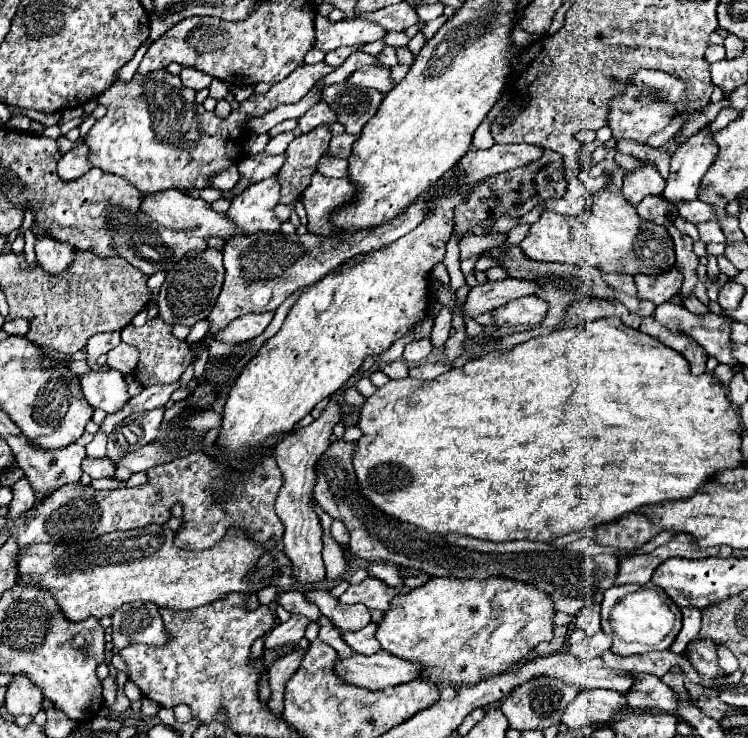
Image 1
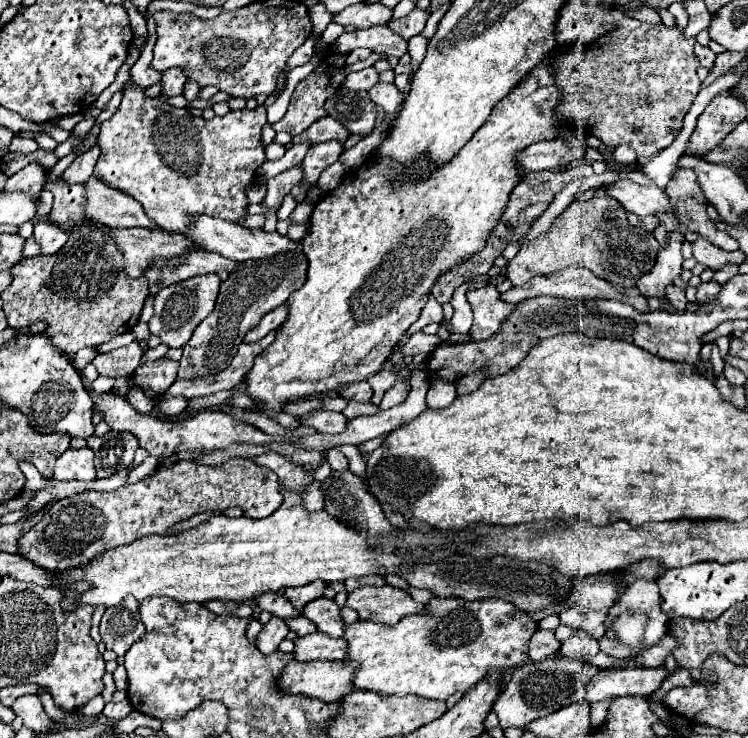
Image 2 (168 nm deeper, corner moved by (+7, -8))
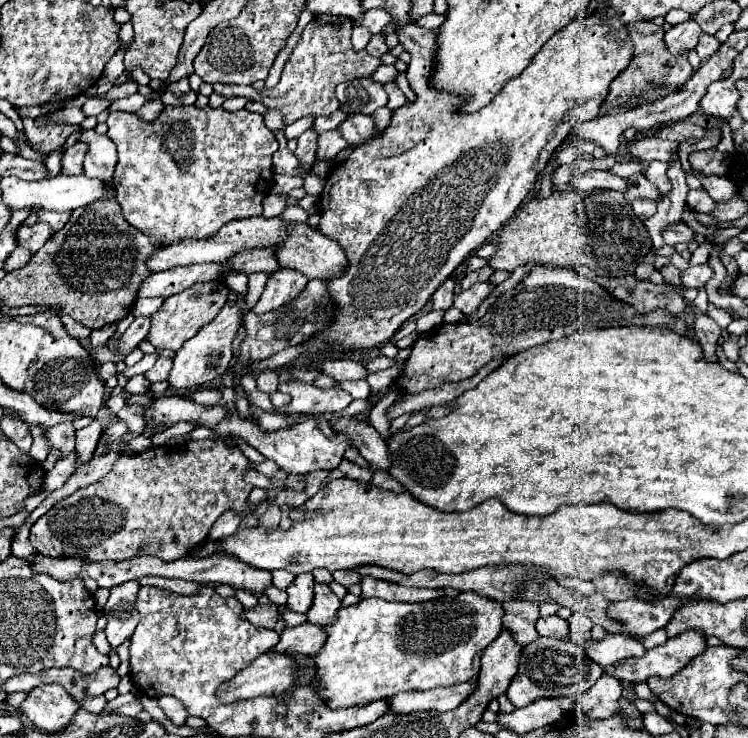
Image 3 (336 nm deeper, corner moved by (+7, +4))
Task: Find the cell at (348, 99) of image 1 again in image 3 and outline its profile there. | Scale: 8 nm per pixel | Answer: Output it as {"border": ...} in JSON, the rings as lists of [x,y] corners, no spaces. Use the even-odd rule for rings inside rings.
{"border":[[[355,78],[339,84],[335,88],[335,96],[339,100],[339,110],[345,114],[373,114],[377,108],[387,104],[387,92],[383,92],[383,84],[371,78]]]}

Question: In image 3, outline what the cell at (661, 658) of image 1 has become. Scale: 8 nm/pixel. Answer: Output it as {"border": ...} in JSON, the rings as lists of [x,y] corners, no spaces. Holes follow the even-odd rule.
{"border":[[[539,638],[521,650],[519,672],[515,674],[507,690],[507,698],[515,708],[523,708],[539,698],[579,696],[587,688],[591,688],[601,674],[603,668],[597,662],[589,660],[577,644],[561,642],[557,638]]]}

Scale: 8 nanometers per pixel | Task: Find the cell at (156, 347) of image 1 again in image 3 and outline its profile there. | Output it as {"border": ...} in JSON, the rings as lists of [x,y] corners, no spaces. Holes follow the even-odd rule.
{"border":[[[159,356],[155,366],[151,370],[145,372],[145,378],[149,382],[161,382],[161,380],[167,380],[169,372],[171,372],[171,366],[173,366],[173,360],[171,358],[165,358],[165,356]]]}

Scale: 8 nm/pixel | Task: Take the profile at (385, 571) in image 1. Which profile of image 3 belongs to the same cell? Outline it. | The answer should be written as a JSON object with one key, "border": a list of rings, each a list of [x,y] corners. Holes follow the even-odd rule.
{"border":[[[335,570],[335,572],[333,572],[333,580],[339,582],[339,584],[343,584],[345,588],[349,588],[351,584],[361,582],[357,570]]]}

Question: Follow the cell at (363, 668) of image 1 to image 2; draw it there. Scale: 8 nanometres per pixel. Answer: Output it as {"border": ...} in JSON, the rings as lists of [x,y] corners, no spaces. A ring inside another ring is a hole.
{"border":[[[291,660],[277,678],[277,688],[285,694],[303,694],[323,702],[337,702],[339,698],[355,692],[355,668],[357,664],[345,664],[345,660],[305,664]]]}

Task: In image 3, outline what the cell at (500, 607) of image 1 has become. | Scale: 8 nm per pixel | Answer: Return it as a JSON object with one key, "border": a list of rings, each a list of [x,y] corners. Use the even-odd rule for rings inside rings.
{"border":[[[461,592],[457,598],[437,598],[419,604],[363,598],[353,606],[339,608],[335,624],[325,626],[327,644],[319,650],[317,656],[309,658],[309,664],[317,668],[317,682],[311,684],[321,688],[323,700],[327,700],[331,708],[347,708],[383,700],[393,696],[395,692],[431,690],[439,686],[469,682],[479,674],[483,650],[501,634],[503,616],[505,610],[503,606],[499,606],[499,602],[483,598],[477,592]]]}

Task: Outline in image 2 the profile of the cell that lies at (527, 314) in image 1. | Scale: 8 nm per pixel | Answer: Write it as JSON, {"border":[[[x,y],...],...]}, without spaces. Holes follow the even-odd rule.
{"border":[[[485,286],[481,290],[469,290],[467,300],[473,310],[473,326],[471,336],[475,340],[483,340],[493,336],[499,330],[499,324],[513,312],[513,304],[501,300],[495,286]]]}

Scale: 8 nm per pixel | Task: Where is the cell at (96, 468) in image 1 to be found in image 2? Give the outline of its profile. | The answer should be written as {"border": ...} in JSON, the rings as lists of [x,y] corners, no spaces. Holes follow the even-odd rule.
{"border":[[[69,448],[57,458],[55,464],[55,480],[95,480],[95,466],[93,466],[93,450],[91,448]]]}

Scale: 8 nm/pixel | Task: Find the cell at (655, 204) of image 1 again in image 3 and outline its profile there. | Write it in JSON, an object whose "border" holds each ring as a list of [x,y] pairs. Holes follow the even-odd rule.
{"border":[[[643,200],[643,202],[633,202],[633,212],[635,216],[639,216],[639,220],[647,220],[657,212],[657,204],[651,200]]]}

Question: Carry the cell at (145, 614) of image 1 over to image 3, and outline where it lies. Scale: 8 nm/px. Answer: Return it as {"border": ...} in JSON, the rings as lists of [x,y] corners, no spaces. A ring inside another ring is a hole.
{"border":[[[137,580],[119,584],[115,590],[111,590],[111,596],[103,608],[103,614],[107,616],[105,634],[111,648],[117,648],[125,640],[129,640],[135,626],[139,624],[139,610],[135,608],[137,590]]]}

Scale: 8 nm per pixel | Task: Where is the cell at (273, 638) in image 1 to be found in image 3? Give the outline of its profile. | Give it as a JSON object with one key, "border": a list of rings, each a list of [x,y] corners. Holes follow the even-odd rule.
{"border":[[[273,602],[259,604],[253,610],[245,610],[243,616],[245,616],[245,620],[249,620],[257,628],[273,630],[275,624],[277,624],[277,620],[279,620],[279,608]]]}

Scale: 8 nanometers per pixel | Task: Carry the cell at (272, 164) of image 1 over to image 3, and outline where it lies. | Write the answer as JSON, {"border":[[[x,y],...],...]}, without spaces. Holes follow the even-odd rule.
{"border":[[[337,110],[337,112],[333,112],[331,116],[319,116],[319,118],[315,118],[311,128],[313,128],[317,134],[327,132],[327,130],[335,130],[345,118],[347,118],[347,114],[343,114],[341,110]]]}

